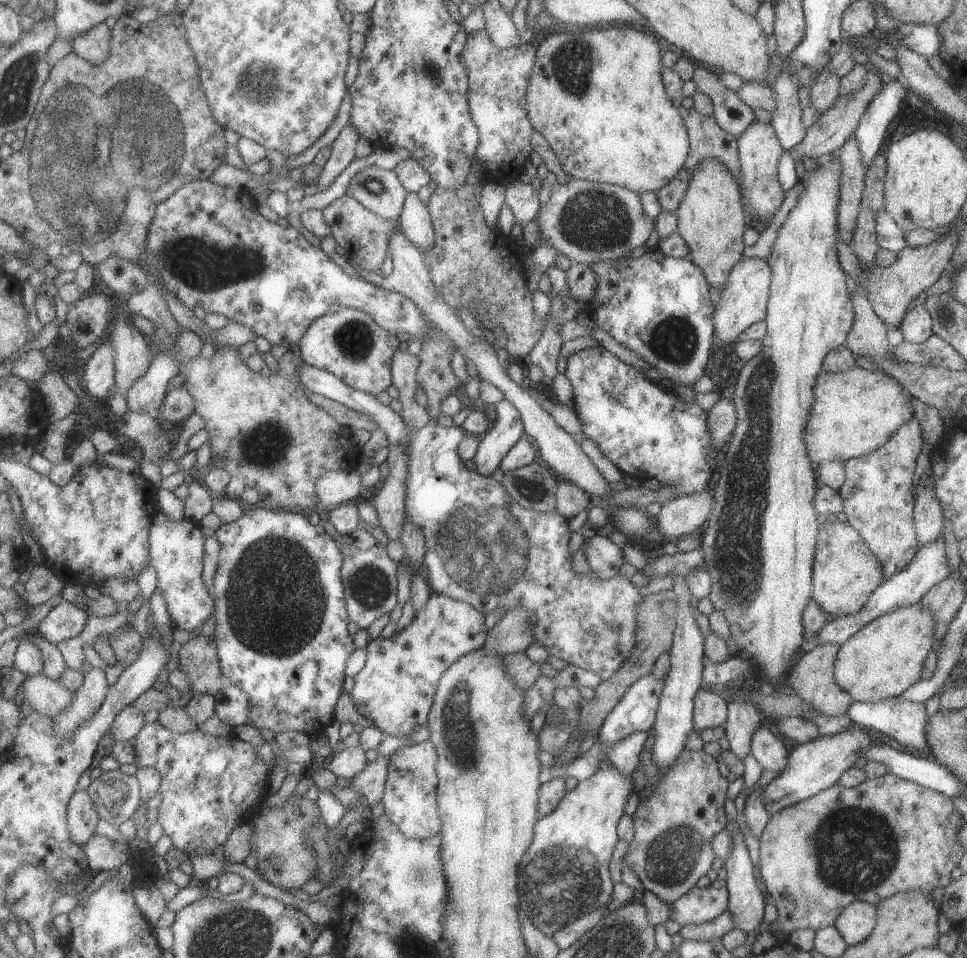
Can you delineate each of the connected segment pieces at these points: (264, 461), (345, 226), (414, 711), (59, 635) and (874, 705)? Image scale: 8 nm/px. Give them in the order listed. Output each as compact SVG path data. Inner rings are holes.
M236 345L218 347L213 358L200 354L186 360L182 366L182 376L186 377L183 386L194 394L198 402L196 412L203 417L212 436L209 443L213 452L212 466L226 468L232 476L244 478L248 486L259 492L261 503L267 502L274 509L307 513L317 510L322 502L318 480L322 480L322 476L326 476L328 472L351 471L361 458L360 448L353 441L353 433L328 410L312 402L312 391L300 378L300 368L305 362L300 347L289 349L279 362L280 370L267 378L260 372L254 372L246 360L242 362L237 350ZM217 456L222 457L223 461L215 462Z
M343 196L329 204L324 210L328 222L334 228L336 242L346 250L345 257L364 270L379 274L382 264L391 253L392 238L403 228L401 220L386 220L381 214L372 212L362 201L354 196Z
M434 591L426 608L417 612L416 620L408 628L397 631L389 639L379 636L368 644L369 662L357 676L355 687L351 692L358 710L366 718L374 720L378 727L385 728L390 734L402 739L412 736L420 726L429 726L444 674L458 660L462 660L463 656L485 648L490 636L490 630L486 627L487 615L473 604Z
M61 600L40 623L37 632L50 642L61 645L64 640L78 638L86 628L88 620L90 620L90 614L84 608Z
M882 698L882 700L872 700L872 702L852 702L848 709L848 717L856 725L874 729L888 738L896 740L904 748L918 750L926 756L930 756L931 748L927 743L926 736L926 705L925 703L914 703L910 700L900 700L897 698Z

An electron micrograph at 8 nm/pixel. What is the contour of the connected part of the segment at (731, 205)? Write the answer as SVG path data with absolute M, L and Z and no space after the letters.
M704 158L692 172L688 190L677 210L679 235L690 249L690 260L703 270L706 282L720 293L728 284L729 272L744 257L744 232L748 227L738 182L730 170L714 160Z

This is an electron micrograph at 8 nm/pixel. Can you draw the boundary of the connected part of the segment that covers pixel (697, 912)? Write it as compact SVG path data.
M717 880L706 888L694 888L678 898L670 907L670 919L680 926L708 924L726 912L729 902L727 881Z

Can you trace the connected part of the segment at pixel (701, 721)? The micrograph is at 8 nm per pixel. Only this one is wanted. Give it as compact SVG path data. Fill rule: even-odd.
M701 689L694 699L692 724L696 731L710 731L722 726L728 718L728 703L722 695Z

